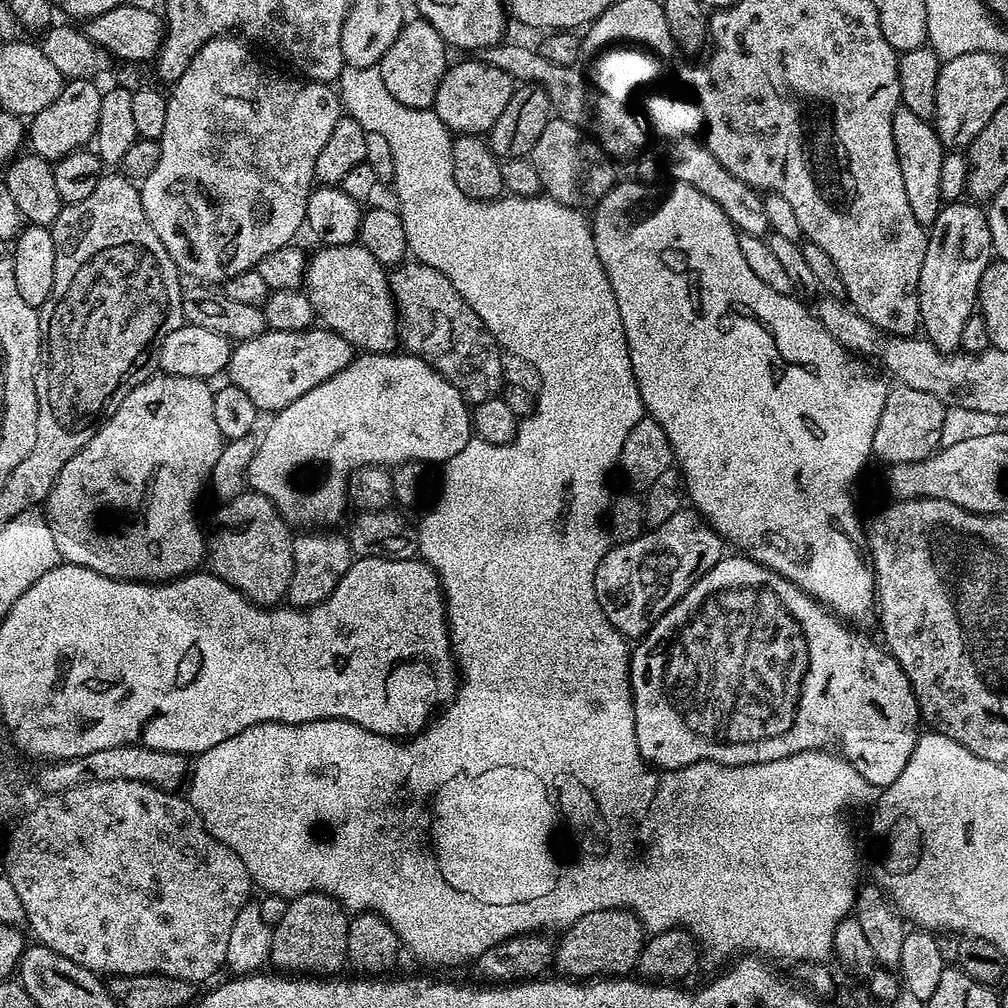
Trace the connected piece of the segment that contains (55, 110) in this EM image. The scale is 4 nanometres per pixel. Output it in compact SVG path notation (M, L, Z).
M92 78L67 81L56 100L31 117L26 128L26 140L33 153L49 162L57 162L93 143L98 110L102 110L102 88L96 84L99 83Z

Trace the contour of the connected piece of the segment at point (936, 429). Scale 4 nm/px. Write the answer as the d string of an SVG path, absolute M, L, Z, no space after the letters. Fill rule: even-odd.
M896 386L889 391L886 406L882 406L882 418L878 418L878 430L874 430L872 450L875 459L885 460L885 465L905 464L925 460L941 447L942 418L946 405L934 394L922 390Z

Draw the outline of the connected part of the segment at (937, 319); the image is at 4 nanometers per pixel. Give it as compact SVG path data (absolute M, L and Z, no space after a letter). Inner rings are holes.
M948 202L941 207L928 232L926 258L922 258L922 270L918 278L918 302L923 335L939 352L949 354L960 348L966 318L973 316L978 308L978 286L982 282L982 274L986 274L986 266L994 259L987 211L979 203L964 203Z

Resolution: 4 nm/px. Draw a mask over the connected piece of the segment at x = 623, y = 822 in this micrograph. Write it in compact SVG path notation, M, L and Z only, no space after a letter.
M345 67L345 69L344 69L344 71L343 71L343 72L341 72L341 73L340 73L340 79L339 79L339 81L338 81L338 95L339 95L339 97L340 97L340 103L341 103L341 105L342 105L342 108L343 108L343 111L344 111L344 112L345 112L345 113L347 113L347 115L349 115L349 116L352 116L352 117L353 117L353 118L354 118L354 122L358 122L358 123L359 123L359 124L361 124L361 126L362 126L362 127L363 127L363 128L364 128L364 130L365 130L365 132L373 132L373 133L374 133L374 134L382 134L382 136L383 136L383 137L385 137L385 138L386 138L386 140L387 140L387 142L390 142L390 149L391 149L391 153L392 153L392 155L393 155L393 158L394 158L394 174L393 174L393 178L392 178L392 180L391 180L391 181L390 181L390 184L391 184L391 187L396 187L396 201L394 201L394 204L395 204L395 207L396 207L396 208L397 208L397 209L398 209L398 211L399 211L399 214L400 214L400 217L401 217L401 218L402 218L402 227L404 227L404 229L405 229L405 230L406 230L406 242L407 242L407 243L408 243L408 251L409 251L409 253L411 253L411 255L412 255L412 256L413 256L413 257L415 257L415 259L416 259L416 260L417 260L417 261L419 261L419 263L421 263L421 264L425 264L425 265L426 265L426 266L430 266L430 267L431 267L431 268L433 268L433 269L434 269L434 270L438 270L438 271L439 271L439 272L441 272L441 273L442 273L442 274L446 274L446 278L450 278L450 282L451 282L451 283L452 283L452 285L453 285L453 286L455 286L455 287L456 287L456 288L460 288L460 292L463 292L463 294L464 294L464 296L466 296L466 297L467 297L467 301L468 301L468 302L469 302L469 306L470 306L470 310L474 310L474 314L478 314L478 318L482 318L482 322L483 322L483 323L484 323L484 325L485 325L485 326L486 326L486 330L487 330L487 331L488 331L488 332L489 332L489 333L490 333L490 335L492 335L492 337L493 337L493 338L494 338L494 339L496 339L496 343L497 343L497 345L499 345L499 347L500 347L500 348L501 348L501 349L503 349L503 351L505 351L505 352L513 352L513 353L514 353L514 354L518 354L518 355L521 355L521 356L522 356L522 358L526 358L526 360L527 360L527 361L529 361L529 362L532 362L532 363L534 363L534 364L536 364L536 366L537 366L537 370L538 370L538 374L539 374L539 375L540 375L540 379L541 379L541 381L542 381L542 383L541 383L541 385L540 385L540 387L539 387L539 389L538 389L538 391L537 391L537 392L536 392L536 393L535 393L535 397L536 397L536 407L535 407L535 411L534 411L534 412L532 412L532 413L531 413L531 414L529 414L529 416L527 416L527 417L525 417L525 418L524 418L524 419L521 419L521 420L520 420L520 421L519 421L519 423L517 423L517 426L516 426L516 436L515 436L515 438L514 438L514 439L512 439L512 440L511 440L511 441L510 441L510 443L509 443L509 444L491 444L491 443L490 443L490 442L486 442L486 441L485 441L485 440L478 440L478 439L475 439L475 438L473 438L473 439L471 439L471 440L469 440L469 441L468 441L468 444L467 444L467 446L465 446L465 448L463 448L463 449L462 449L462 450L458 450L458 454L454 454L454 458L450 458L450 459L449 459L449 460L448 460L448 461L447 461L447 462L446 462L446 463L445 463L445 464L444 464L444 465L443 465L443 468L442 468L442 471L444 471L444 485L442 485L442 486L441 486L441 488L440 488L440 497L438 497L438 498L437 498L437 500L436 500L436 505L434 505L434 506L433 506L433 508L432 508L432 509L430 509L430 510L429 510L429 512L428 512L428 513L426 513L426 514L425 514L425 516L424 516L424 517L422 517L422 518L421 518L421 520L420 520L420 524L419 524L419 523L418 523L418 527L417 527L417 528L416 528L416 546L417 546L417 549L418 549L418 556L419 556L419 559L422 559L422 560L425 560L425 562L427 562L427 563L428 563L428 565L429 565L429 566L431 566L431 568L432 568L432 569L434 569L434 571L435 571L435 572L436 572L436 573L437 573L437 574L438 574L438 578L439 578L439 579L440 579L440 584L441 584L441 585L442 585L442 587L444 587L444 603L445 603L445 604L447 604L447 606L448 606L448 636L449 636L449 637L450 637L450 638L451 638L451 640L452 640L452 654L453 654L453 656L455 656L455 657L456 657L456 662L457 662L457 665L458 665L458 676L459 676L459 679L460 679L460 681L459 681L459 684L458 684L458 687L457 687L457 690L456 690L456 697L455 697L455 698L453 698L453 699L452 699L452 700L451 700L451 702L449 702L449 704L448 704L448 705L447 705L447 706L446 706L446 707L445 707L445 708L444 708L444 709L443 709L443 711L441 711L441 712L440 712L440 713L439 713L439 715L437 715L437 716L436 716L436 717L435 717L435 719L433 719L433 720L432 720L432 721L431 721L431 723L429 723L429 725L428 725L428 727L427 727L427 728L425 728L425 729L424 729L424 731L423 731L423 732L420 732L420 733L419 733L419 734L418 734L418 735L417 735L417 736L414 736L414 737L411 737L411 739L409 739L409 740L408 740L408 741L407 741L407 742L401 742L401 741L400 741L400 740L399 740L399 739L396 739L396 738L393 738L393 737L391 737L391 736L379 736L379 735L378 735L378 734L374 734L374 733L373 733L373 732L371 732L371 731L370 731L370 730L366 730L366 729L365 729L365 728L363 728L363 727L362 727L362 726L358 726L358 725L357 725L357 724L355 724L355 723L354 723L354 722L346 722L346 721L345 721L345 720L315 720L315 721L314 721L314 722L306 722L306 723L305 723L305 724L259 724L259 725L258 725L258 726L250 726L250 727L249 727L249 728L247 728L247 729L246 729L246 730L242 730L242 734L234 734L234 738L226 738L226 742L218 742L218 746L210 746L210 750L206 750L206 751L205 751L205 752L201 752L201 753L199 753L199 755L197 755L197 756L196 756L196 757L195 757L195 760L196 760L196 764L195 764L195 760L194 760L194 763L193 763L193 764L192 764L192 765L191 765L191 768L190 768L190 783L189 783L189 784L188 784L188 785L187 785L187 788L188 788L188 787L189 787L189 788L188 788L188 792L187 792L187 791L186 791L186 798L187 798L187 799L188 799L188 801L189 801L189 802L191 802L191 803L192 803L192 805L193 805L193 806L195 806L195 808L196 808L196 812L197 812L197 813L198 813L198 815L199 815L199 816L200 816L200 817L201 817L201 818L202 818L202 822L203 822L203 823L204 823L204 825L205 825L205 826L206 826L206 830L207 830L207 831L208 831L208 832L209 832L209 833L210 833L210 834L214 834L214 838L218 838L218 842L222 842L222 846L230 846L230 850L234 850L234 854L238 854L238 858L242 858L242 866L246 866L246 870L247 870L247 871L248 871L248 872L249 872L249 874L250 874L250 875L252 875L252 882L253 882L253 885L255 885L255 887L256 887L256 888L257 888L257 889L260 889L260 888L264 888L264 889L262 889L262 890L263 890L263 891L264 891L264 892L265 892L265 893L272 893L272 894L274 894L274 895L280 895L280 896L285 896L285 897L287 897L287 898L293 898L293 897L295 897L295 896L300 896L300 895L302 895L302 894L303 894L303 893L304 893L304 892L324 892L324 893L325 893L325 894L326 894L326 895L330 895L330 896L332 896L332 897L333 897L333 898L334 898L334 899L336 899L336 900L337 900L337 901L338 901L338 903L340 903L340 904L341 904L341 906L342 906L342 907L343 907L343 908L344 908L344 909L345 909L345 910L347 910L347 911L348 911L348 912L349 912L349 913L352 913L352 914L357 914L357 913L361 913L361 912L374 912L374 913L379 913L379 916L380 916L380 917L381 917L381 918L382 918L382 919L384 919L384 920L385 920L385 921L386 921L386 923L388 923L388 924L389 924L389 925L390 925L390 927L392 927L392 928L393 928L393 929L394 929L394 931L396 931L396 934L397 934L397 938L398 938L398 939L399 939L399 940L400 940L400 942L401 942L401 945L403 945L403 947L404 947L404 948L405 948L405 949L407 949L407 950L408 950L408 948L409 948L409 950L410 950L410 951L412 951L412 956L413 956L413 958L414 958L414 959L416 959L416 960L421 960L421 962L422 962L422 963L424 963L424 964L433 964L433 966L434 966L434 967L436 967L436 968L452 968L452 967L454 967L454 966L455 966L455 964L464 964L464 963L465 963L465 964L464 964L464 965L467 965L467 964L468 964L468 963L469 963L469 962L471 962L471 961L473 961L473 960L476 960L476 959L477 959L477 958L478 958L478 957L480 957L480 956L481 956L481 955L482 955L482 953L484 953L484 952L485 952L485 951L486 951L486 950L490 950L490 946L498 946L498 944L499 944L499 943L500 943L500 942L502 942L502 941L503 941L503 940L509 940L509 938L510 938L510 937L511 937L511 936L523 936L523 935L525 935L525 934L527 934L527 933L530 933L530 932L539 932L539 931L541 931L541 930L552 930L552 929L548 929L548 928L557 928L557 930L563 930L563 929L565 929L565 928L567 928L567 927L568 927L568 925L569 925L569 924L572 924L572 923L574 923L574 921L575 921L575 920L577 920L577 919L578 919L578 918L582 918L582 914L594 914L594 910L610 910L610 909L611 909L611 908L627 908L627 909L628 909L628 911L629 911L629 912L634 912L634 913L635 913L635 914L636 914L636 916L637 916L637 918L639 918L639 920L640 920L640 922L641 922L641 924L643 924L643 925L644 925L644 927L645 927L645 929L647 929L647 931L648 931L648 932L649 932L649 933L652 933L652 934L655 934L655 933L658 933L658 932L664 932L664 931L666 931L666 930L667 930L667 928L683 928L683 929L685 929L685 930L687 930L687 931L689 931L689 932L691 932L691 933L692 933L692 935L693 935L693 937L695 937L695 939L696 939L696 940L697 940L697 941L699 941L699 943L700 943L700 944L701 944L701 945L702 945L702 948L703 948L703 951L704 951L704 952L705 952L705 953L706 953L706 956L709 956L709 958L710 958L710 959L712 959L712 960L724 960L724 959L726 959L726 960L725 960L725 961L727 961L727 960L728 960L728 959L729 959L729 958L736 958L736 957L739 957L739 956L740 956L740 955L741 955L741 954L763 954L763 955L764 955L764 956L765 956L765 957L768 957L768 958L776 958L776 957L772 957L772 956L785 956L785 958L786 958L786 959L788 959L788 960L804 960L804 961L803 961L803 962L824 962L824 961L827 961L827 959L826 959L826 958L827 958L827 956L829 956L829 957L831 957L831 956L832 956L832 955L833 955L833 952L834 952L834 949L833 949L833 947L832 947L832 939L833 939L833 938L834 938L834 930L838 930L838 922L842 922L842 921L843 921L843 920L845 920L845 918L847 918L847 916L850 916L850 915L853 915L853 912L854 912L854 909L855 909L855 906L856 906L856 893L857 893L857 891L858 891L858 889L859 889L859 888L860 888L860 887L861 887L861 884L862 884L862 879L861 879L861 880L860 880L860 868L859 868L859 866L858 866L858 865L856 865L856 848L855 848L855 846L854 846L854 845L852 845L852 836L851 836L851 834L850 834L850 833L848 833L848 828L847 828L847 826L846 826L846 825L844 825L844 820L843 820L843 818L842 818L842 817L840 817L840 815L842 815L842 814L843 814L843 812L844 812L844 807L846 807L846 806L847 806L847 804L868 804L868 805L871 805L871 804L872 804L872 803L873 803L873 801L875 801L875 799L876 799L876 797L877 797L877 795L878 795L878 790L877 790L877 789L876 789L876 787L875 787L875 786L873 786L873 784L871 784L871 783L870 783L870 782L866 782L866 778L862 778L862 774L858 774L858 770L854 770L854 766L853 766L853 765L852 765L852 764L851 764L851 763L850 763L850 761L849 761L849 760L846 760L846 759L843 759L843 758L841 758L841 757L840 757L840 756L839 756L839 755L836 755L836 754L833 754L833 756L831 756L831 754L830 754L830 753L831 753L831 751L828 751L828 750L809 750L809 751L806 751L806 752L799 752L799 753L798 753L798 754L794 754L794 755L793 755L793 756L791 756L791 757L790 757L790 758L778 758L778 759L777 759L777 760L775 760L775 761L774 761L774 762L770 762L770 763L769 763L769 764L743 764L743 765L742 765L742 766L730 766L730 765L729 765L729 764L716 764L716 763L715 763L715 762L714 762L714 761L713 761L713 760L703 760L703 761L702 761L702 762L698 762L698 763L697 763L697 764L691 764L691 765L690 765L690 766L686 766L686 767L685 767L685 768L678 768L678 769L675 769L675 770L672 770L672 771L669 771L669 772L668 772L668 773L667 773L667 775L665 775L665 776L668 776L668 777L666 777L666 778L665 778L665 780L664 780L664 784L665 784L665 788L664 788L664 792L652 792L652 775L654 775L654 772L653 772L653 769L652 769L652 768L651 768L651 767L649 767L649 765L648 765L648 764L647 764L647 763L645 763L645 761L643 761L643 760L641 760L641 759L640 759L640 751L639 751L639 750L638 750L638 742L637 742L637 741L636 741L636 731L635 731L635 730L634 730L634 706L633 706L633 705L632 705L632 687L631 687L631 686L630 686L630 678L629 678L629 677L628 677L628 657L629 657L629 655L630 655L630 644L629 644L629 641L628 641L628 640L627 640L627 639L626 639L626 638L625 638L625 637L624 637L624 636L623 636L623 635L622 635L622 634L621 634L621 633L620 633L620 632L619 632L619 631L618 631L618 630L617 630L617 628L613 628L613 627L612 627L612 623L610 623L610 622L609 622L609 621L608 621L608 619L607 619L607 618L606 618L606 614L605 614L605 613L604 613L604 611L603 611L603 610L602 610L602 606L601 606L601 605L600 605L600 603L599 603L599 602L598 602L598 594L597 594L597 593L596 593L596 591L595 591L595 590L594 590L594 574L595 574L595 573L596 573L596 571L597 571L597 570L598 570L598 566L599 566L599 565L600 565L600 563L601 563L601 562L602 562L602 558L603 558L603 557L604 557L604 556L605 556L605 554L606 554L606 553L608 553L608 550L609 550L609 547L610 547L610 535L609 535L609 530L608 530L608 528L607 528L607 527L606 527L606 520L605 520L605 516L606 516L606 513L607 513L607 511L608 511L608 509L609 509L609 501L610 501L610 493L609 493L609 494L608 494L608 488L607 488L607 484L608 484L608 475L610 475L610 474L611 474L611 472L612 472L612 468L613 468L613 472L614 472L614 469L615 469L615 468L616 468L616 467L617 467L617 464L618 464L618 461L619 461L619 458L620 458L620 451L621 451L621 450L622 450L622 442L626 442L626 434L630 434L630 430L634 430L634 426L635 426L635 425L636 425L636 424L637 424L637 423L638 423L638 422L639 422L639 420L641 420L641 418L642 418L642 417L643 417L643 416L644 416L644 415L646 415L646 413L645 413L645 410L644 410L644 403L643 403L643 402L642 402L642 398L641 398L641 397L640 397L640 391L639 391L639 390L638 390L638 382L637 382L637 381L636 381L636 379L635 379L635 378L634 378L634 370L633 370L633 369L632 369L632 367L631 367L631 366L630 366L630 354L629 354L629 353L628 353L628 343L627 343L627 342L626 342L626 330L625 330L625 329L624 329L624 327L623 327L623 326L622 326L622 314L618 314L618 302L617 302L617 301L616 301L616 299L615 299L615 298L614 298L614 290L613 290L613 289L612 289L612 287L611 287L611 286L610 286L610 278L606 278L606 270L605 270L605 269L604 269L604 267L603 267L603 266L602 266L602 262L601 262L601 261L600 261L600 259L599 259L599 258L598 258L598 254L597 254L597 253L596 253L596 243L595 243L595 242L594 242L594 238L593 238L593 237L592 237L592 226L591 226L591 223L590 223L590 220L589 220L589 217L588 217L588 216L587 216L587 215L585 215L585 213L584 213L584 212L583 212L583 211L581 211L581 209L579 209L579 208L571 208L571 207L570 207L570 206L566 206L566 205L565 205L565 204L563 204L563 203L562 203L562 202L558 202L558 201L557 201L557 200L553 200L553 199L552 199L552 197L551 197L551 196L549 196L549 195L547 195L547 194L541 194L541 195L539 195L539 196L513 196L513 195L511 195L511 194L501 194L501 195L499 195L499 196L497 196L497 197L495 197L495 198L493 198L493 199L491 199L491 200L475 200L475 199L474 199L474 198L470 198L470 197L469 197L469 196L467 196L467 195L466 195L466 194L462 194L462 190L458 190L458 186L457 186L457 185L456 185L456 183L455 183L455 182L454 182L454 174L453 174L453 173L452 173L452 142L453 142L453 137L452 137L452 136L451 136L451 135L450 135L450 133L449 133L449 131L448 131L448 129L447 129L447 128L445 128L445 126L444 126L444 123L443 123L443 122L442 122L442 121L440 121L440 119L439 119L439 118L438 118L438 114L437 114L437 113L436 113L436 112L435 112L435 110L433 110L433 109L432 109L432 108L411 108L411 107L410 107L410 106L402 106L402 102L398 102L398 101L397 101L397 100L395 100L395 99L394 99L394 97L393 97L393 96L392 96L392 95L391 95L391 94L390 94L390 90L386 90L386 82L382 82L382 74L381 74L381 73L380 73L380 69L379 69L379 67L375 67L375 68L350 68L350 67Z

